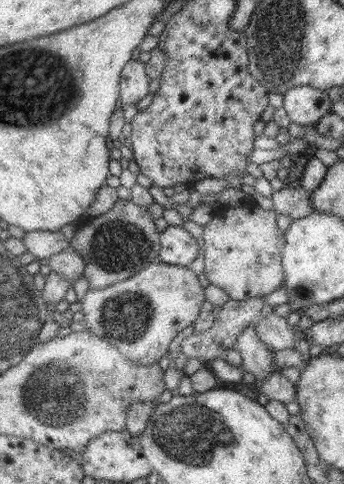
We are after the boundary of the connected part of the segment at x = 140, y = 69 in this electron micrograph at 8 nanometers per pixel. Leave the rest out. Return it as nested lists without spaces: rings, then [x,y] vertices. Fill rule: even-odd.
[[[131,60],[121,73],[120,80],[120,99],[123,107],[126,104],[137,104],[140,99],[148,95],[151,79],[145,70],[142,61]]]

